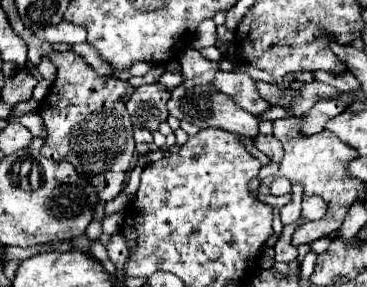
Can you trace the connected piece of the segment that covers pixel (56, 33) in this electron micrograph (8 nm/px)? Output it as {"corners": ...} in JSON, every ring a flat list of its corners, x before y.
{"corners":[[62,21,58,25,52,25,52,27,38,29,36,35,42,41,48,41,48,43,68,43,68,45,74,45,74,43,84,43,86,41,86,29,80,27,80,25,66,23,66,21]]}

